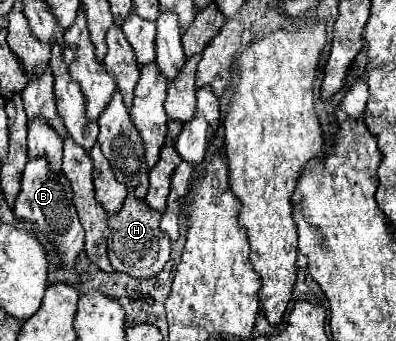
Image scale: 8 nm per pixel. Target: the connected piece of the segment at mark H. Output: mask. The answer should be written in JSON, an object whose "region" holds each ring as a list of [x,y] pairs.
{"region":[[[131,189],[125,197],[123,209],[109,219],[111,235],[107,239],[107,251],[115,271],[127,273],[137,279],[151,279],[165,267],[165,263],[169,261],[171,239],[163,235],[163,231],[159,229],[159,221],[161,221],[161,213],[147,207],[145,201],[139,201]]]}

